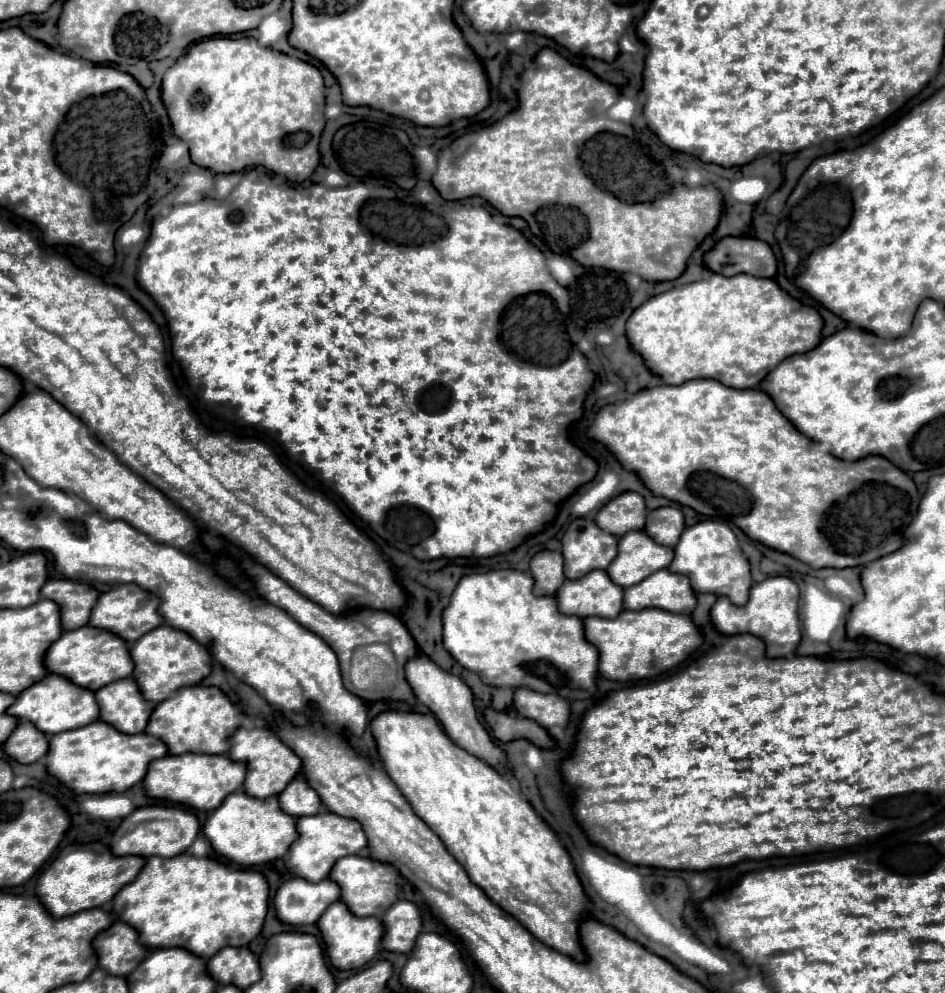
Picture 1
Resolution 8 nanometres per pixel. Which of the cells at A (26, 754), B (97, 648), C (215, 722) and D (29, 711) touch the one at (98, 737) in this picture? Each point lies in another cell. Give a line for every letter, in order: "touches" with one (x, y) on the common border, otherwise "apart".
A: touches (46, 747)
B: apart
C: touches (159, 739)
D: touches (73, 728)

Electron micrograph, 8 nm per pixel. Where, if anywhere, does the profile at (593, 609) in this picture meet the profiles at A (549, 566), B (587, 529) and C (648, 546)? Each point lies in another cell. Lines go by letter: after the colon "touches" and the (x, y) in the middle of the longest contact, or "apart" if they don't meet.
A: touches (560, 587)
B: touches (585, 574)
C: touches (612, 580)

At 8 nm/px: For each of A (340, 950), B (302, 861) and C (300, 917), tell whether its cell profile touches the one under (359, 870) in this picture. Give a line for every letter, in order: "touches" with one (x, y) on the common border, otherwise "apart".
A: touches (355, 914)
B: touches (340, 858)
C: touches (337, 885)

